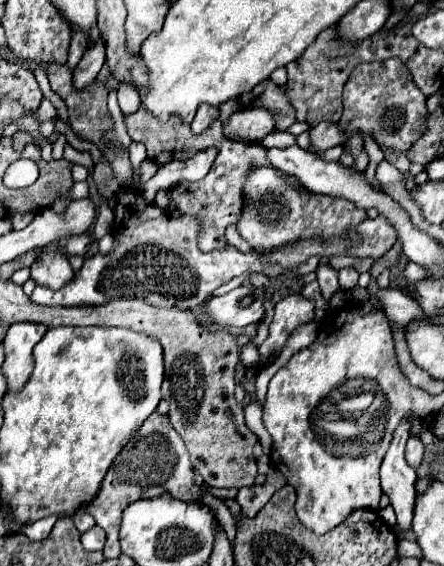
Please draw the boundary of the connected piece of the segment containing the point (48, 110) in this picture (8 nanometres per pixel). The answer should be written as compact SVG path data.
M44 97L39 108L35 112L36 119L39 123L43 123L44 121L53 121L57 115L58 112L55 107L47 98Z

